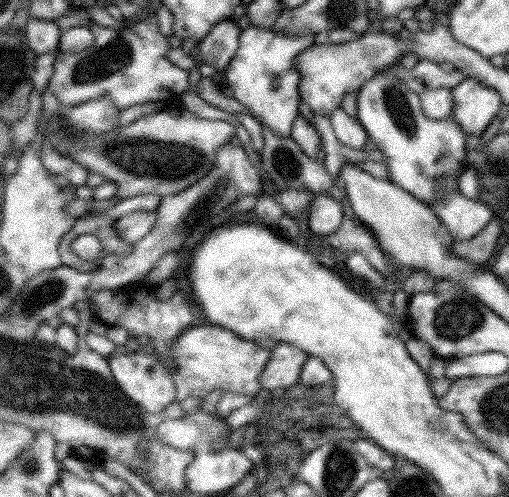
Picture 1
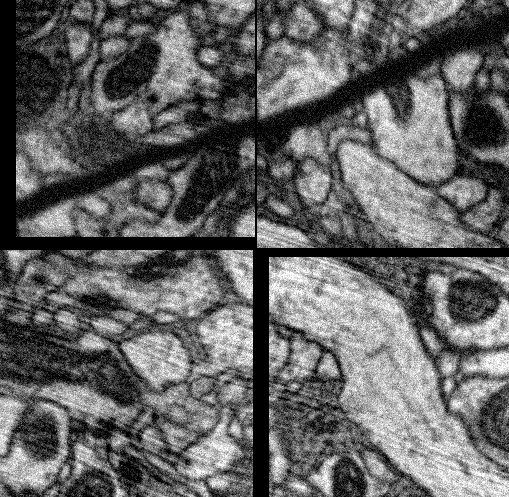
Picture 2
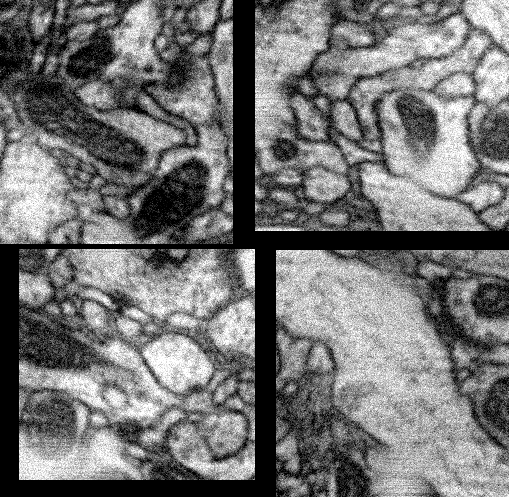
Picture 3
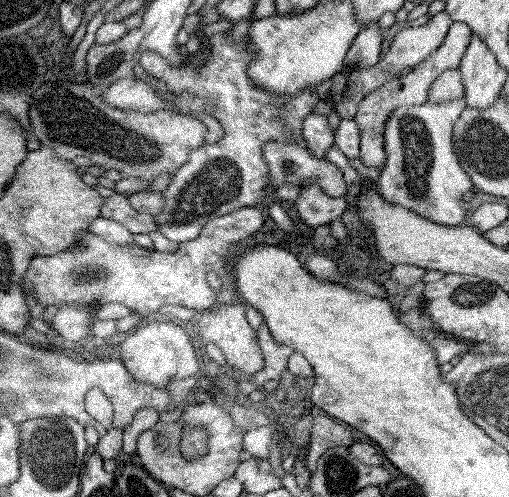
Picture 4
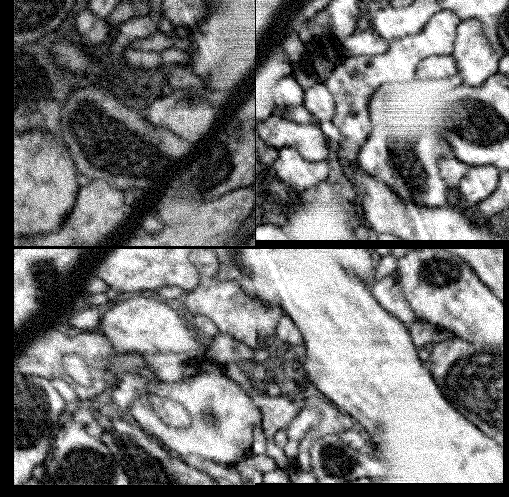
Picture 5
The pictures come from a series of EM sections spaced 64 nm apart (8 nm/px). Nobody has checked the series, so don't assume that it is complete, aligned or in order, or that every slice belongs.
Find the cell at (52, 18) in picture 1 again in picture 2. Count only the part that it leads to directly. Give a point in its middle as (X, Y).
(83, 11)

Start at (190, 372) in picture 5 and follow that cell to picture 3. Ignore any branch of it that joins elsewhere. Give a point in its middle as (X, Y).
(187, 445)

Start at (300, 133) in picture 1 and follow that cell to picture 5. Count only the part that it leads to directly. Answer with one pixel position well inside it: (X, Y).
(288, 94)

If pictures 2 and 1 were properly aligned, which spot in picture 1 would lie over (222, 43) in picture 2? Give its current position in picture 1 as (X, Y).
(192, 47)

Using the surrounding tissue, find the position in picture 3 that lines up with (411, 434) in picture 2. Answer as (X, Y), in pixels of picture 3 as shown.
(415, 424)

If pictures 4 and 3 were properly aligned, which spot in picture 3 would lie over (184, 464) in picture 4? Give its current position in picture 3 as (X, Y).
(221, 457)

